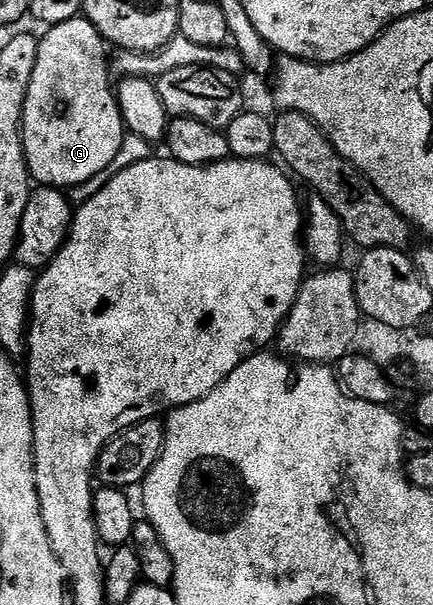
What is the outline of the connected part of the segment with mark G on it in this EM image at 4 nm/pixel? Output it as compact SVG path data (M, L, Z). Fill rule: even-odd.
M80 16L62 22L56 26L50 27L46 31L47 35L39 38L39 51L37 52L37 68L33 68L33 80L29 84L29 92L25 96L25 112L23 113L23 147L25 148L25 156L27 163L31 169L32 179L39 186L54 186L56 188L70 188L75 185L85 184L90 177L95 176L99 172L105 172L113 163L113 158L117 156L121 150L123 137L125 135L125 127L123 124L123 113L119 107L119 99L116 91L111 90L111 81L113 75L109 69L109 46L103 37L100 36L99 30L89 21L86 16Z

